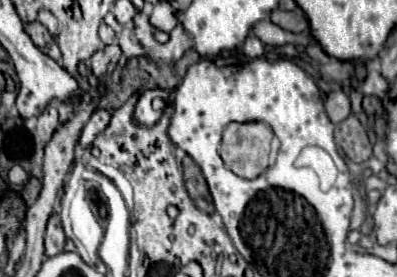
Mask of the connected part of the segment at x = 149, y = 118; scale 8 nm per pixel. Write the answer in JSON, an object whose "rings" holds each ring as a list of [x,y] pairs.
{"rings":[[[149,89],[149,91],[145,91],[145,93],[139,97],[137,105],[135,105],[135,121],[137,121],[139,125],[153,127],[153,125],[159,121],[161,111],[155,111],[155,109],[151,107],[151,103],[153,103],[155,97],[167,99],[167,95],[169,95],[169,93],[167,93],[167,91],[161,91],[161,89]]]}

